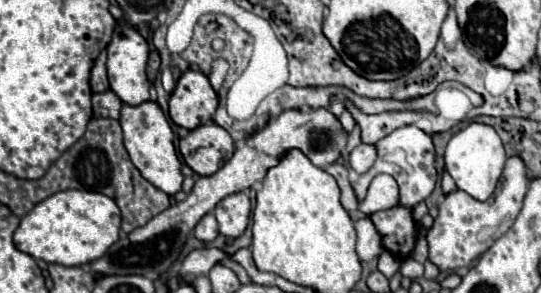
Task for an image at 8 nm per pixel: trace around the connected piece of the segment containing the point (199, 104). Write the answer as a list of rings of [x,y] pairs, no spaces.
[[[196,67],[184,71],[170,95],[170,119],[184,129],[194,129],[208,123],[216,107],[218,97],[208,77]]]

